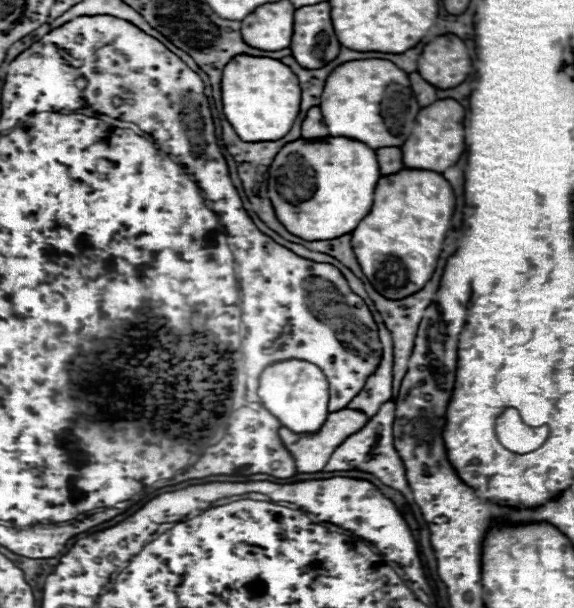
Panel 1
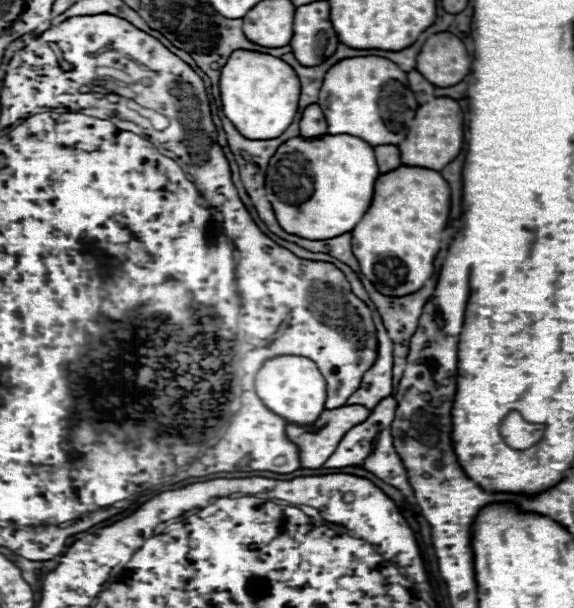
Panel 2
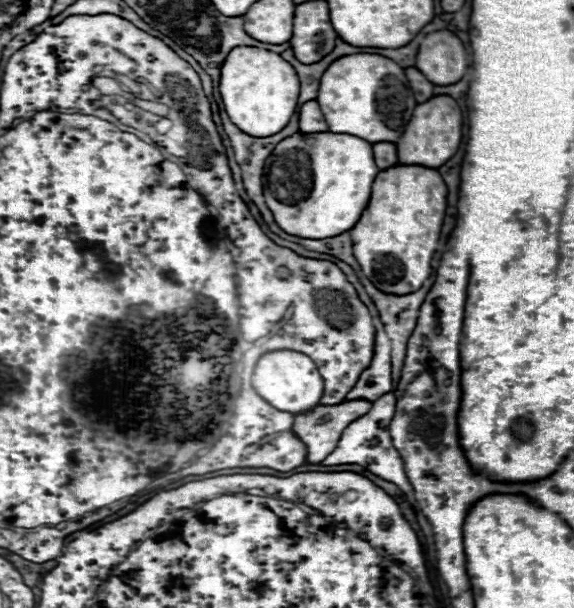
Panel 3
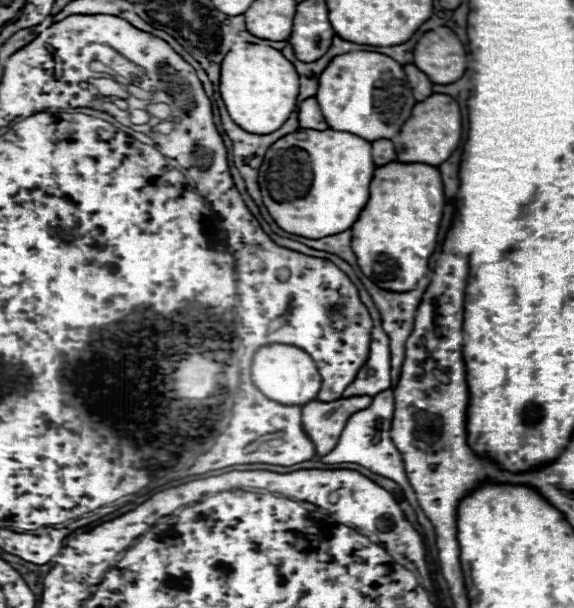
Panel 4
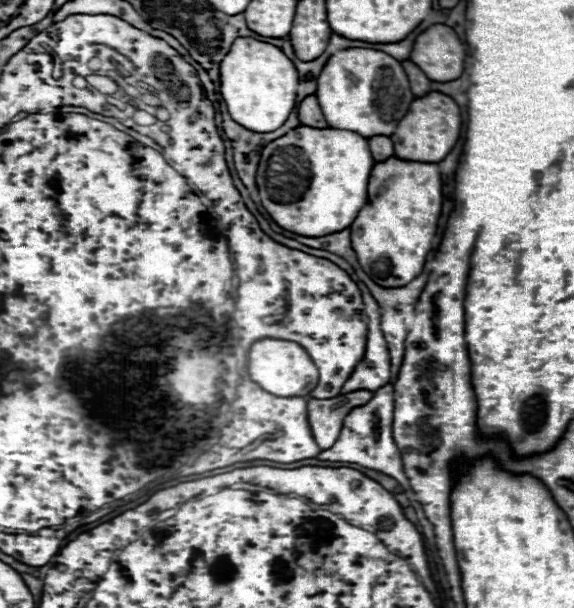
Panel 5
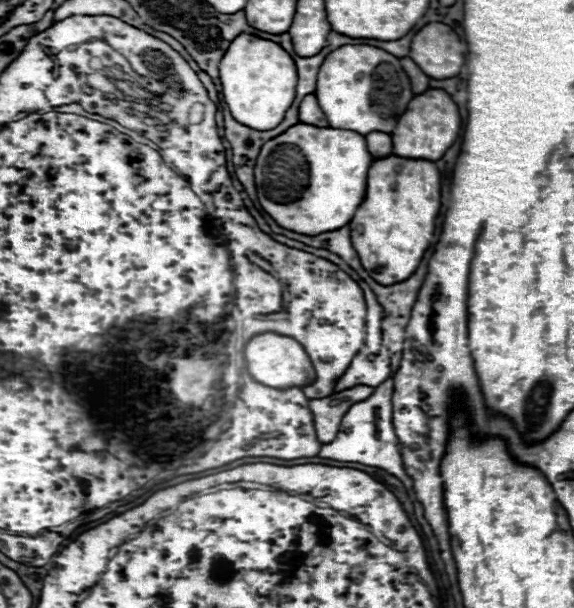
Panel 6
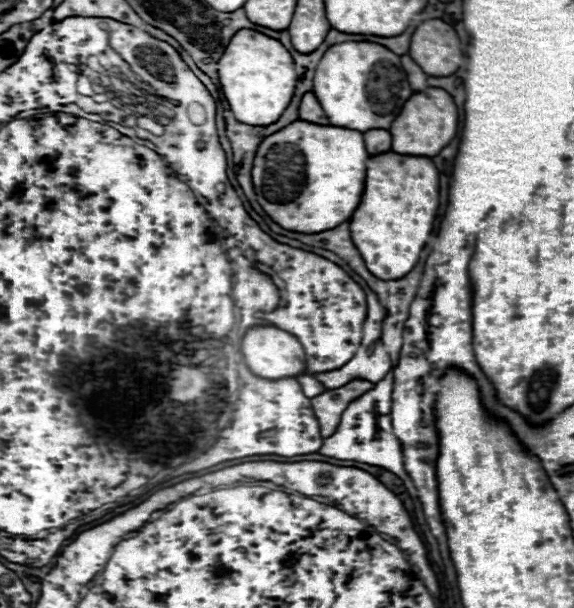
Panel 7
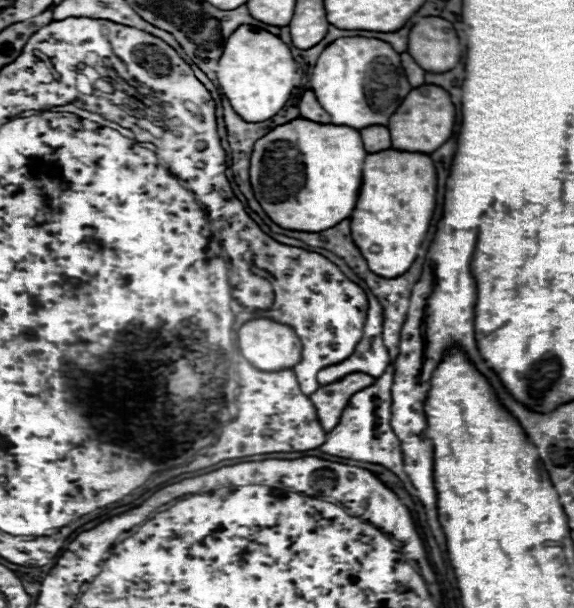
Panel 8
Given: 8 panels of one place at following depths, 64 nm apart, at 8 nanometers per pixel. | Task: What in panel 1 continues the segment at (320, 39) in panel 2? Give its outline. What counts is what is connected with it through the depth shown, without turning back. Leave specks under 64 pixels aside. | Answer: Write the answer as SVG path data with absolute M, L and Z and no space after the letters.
M330 4L302 6L294 14L292 56L306 70L316 70L332 62L340 52L340 42L330 22Z

